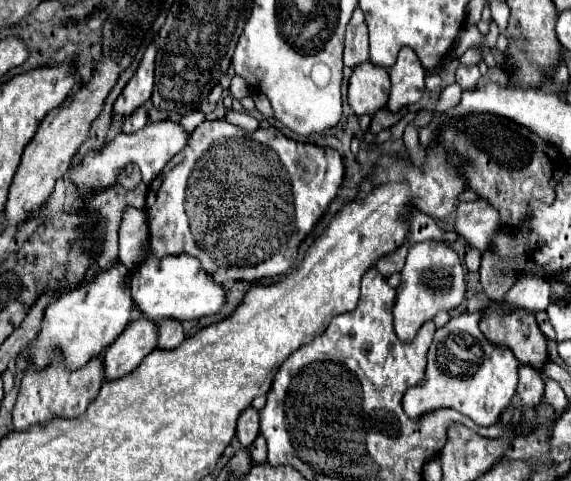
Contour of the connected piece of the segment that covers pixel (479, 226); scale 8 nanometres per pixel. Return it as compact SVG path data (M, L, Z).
M480 198L480 200L476 200L476 202L462 202L462 204L460 204L460 216L458 216L458 220L456 220L456 230L458 230L458 234L464 236L472 246L480 248L480 252L490 246L488 242L492 240L498 224L500 224L498 212L496 212L496 210L492 208L492 204L488 204L486 200Z

